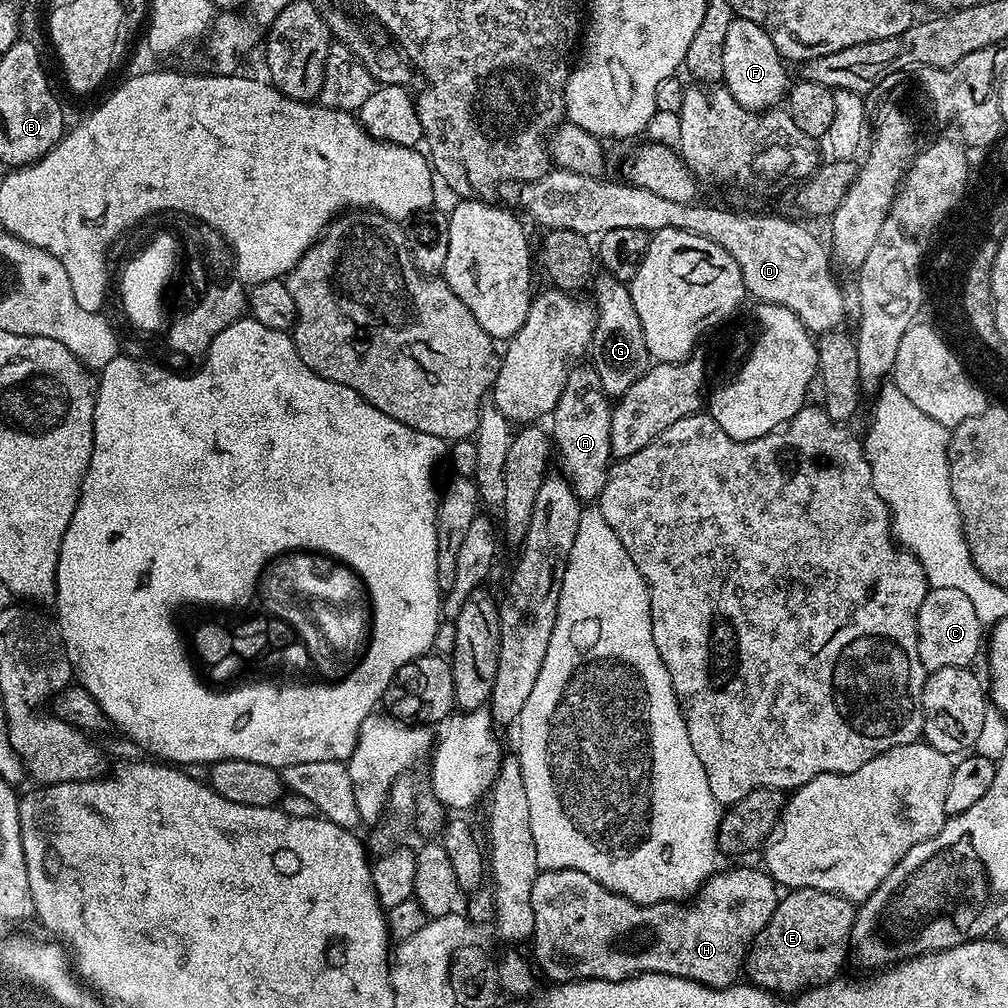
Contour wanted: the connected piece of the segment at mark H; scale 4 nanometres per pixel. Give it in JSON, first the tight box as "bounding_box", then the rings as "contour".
{"bounding_box":[530,868,778,988],"contour":[[[756,868],[717,872],[696,893],[692,902],[696,904],[674,900],[636,904],[622,894],[606,890],[606,886],[594,882],[590,874],[582,874],[582,870],[542,870],[538,878],[534,878],[534,894],[530,894],[530,902],[534,902],[531,955],[539,971],[544,971],[549,981],[557,984],[569,984],[571,980],[625,980],[638,974],[657,972],[690,978],[711,988],[729,988],[741,979],[748,949],[766,922],[770,922],[778,903],[776,881],[767,872]]]}

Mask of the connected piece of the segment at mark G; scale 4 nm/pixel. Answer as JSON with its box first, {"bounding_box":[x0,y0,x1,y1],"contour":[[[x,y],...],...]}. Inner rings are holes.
{"bounding_box":[590,276,650,398],"contour":[[[598,276],[595,277],[596,296],[594,295],[596,329],[590,345],[590,360],[598,378],[602,378],[602,390],[610,398],[619,398],[648,371],[650,357],[646,350],[646,338],[642,334],[638,310],[634,310],[634,298],[628,293],[628,284],[619,280],[617,276]]]}

